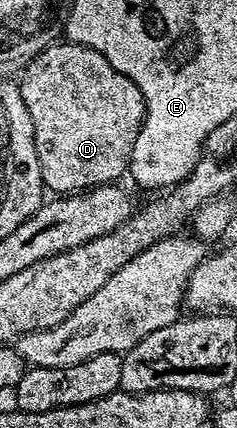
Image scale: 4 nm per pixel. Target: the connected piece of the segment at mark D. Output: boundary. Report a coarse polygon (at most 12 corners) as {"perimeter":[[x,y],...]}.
{"perimeter":[[51,43],[19,93],[48,193],[122,181],[147,117],[97,50]]}

